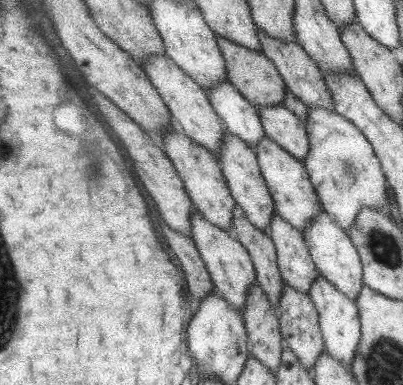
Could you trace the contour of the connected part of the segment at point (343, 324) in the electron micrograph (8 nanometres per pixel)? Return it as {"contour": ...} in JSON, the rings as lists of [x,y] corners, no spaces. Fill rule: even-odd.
{"contour":[[[318,274],[309,296],[314,302],[319,314],[319,326],[325,344],[325,352],[328,352],[334,360],[340,360],[344,366],[351,368],[356,348],[361,340],[361,322],[359,308],[355,300],[350,300],[343,292],[328,282],[324,276]]]}

